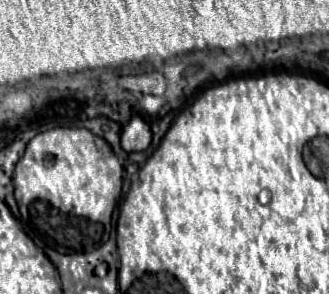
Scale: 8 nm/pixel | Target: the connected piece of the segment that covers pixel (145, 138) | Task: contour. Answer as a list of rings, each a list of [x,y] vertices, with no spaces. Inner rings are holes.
[[[134,116],[130,124],[122,130],[122,148],[126,152],[140,152],[146,150],[150,142],[152,142],[152,132],[148,124],[140,116]]]

